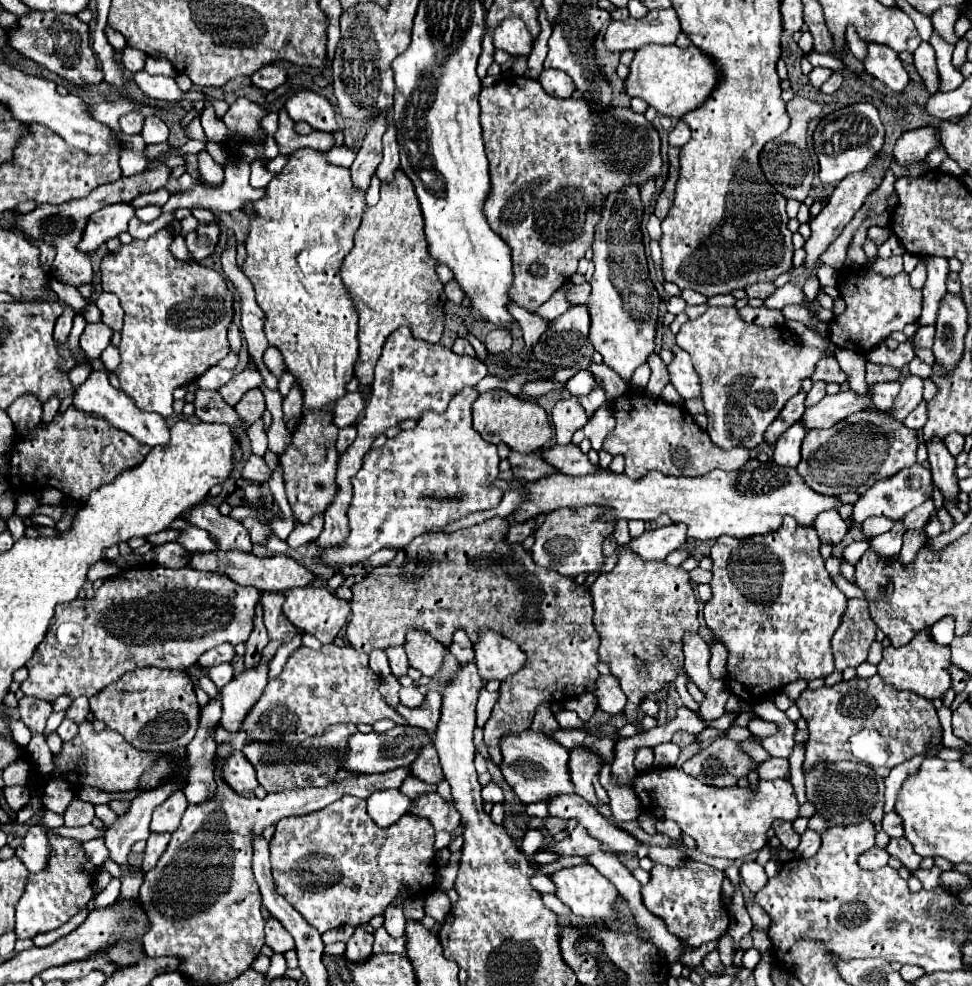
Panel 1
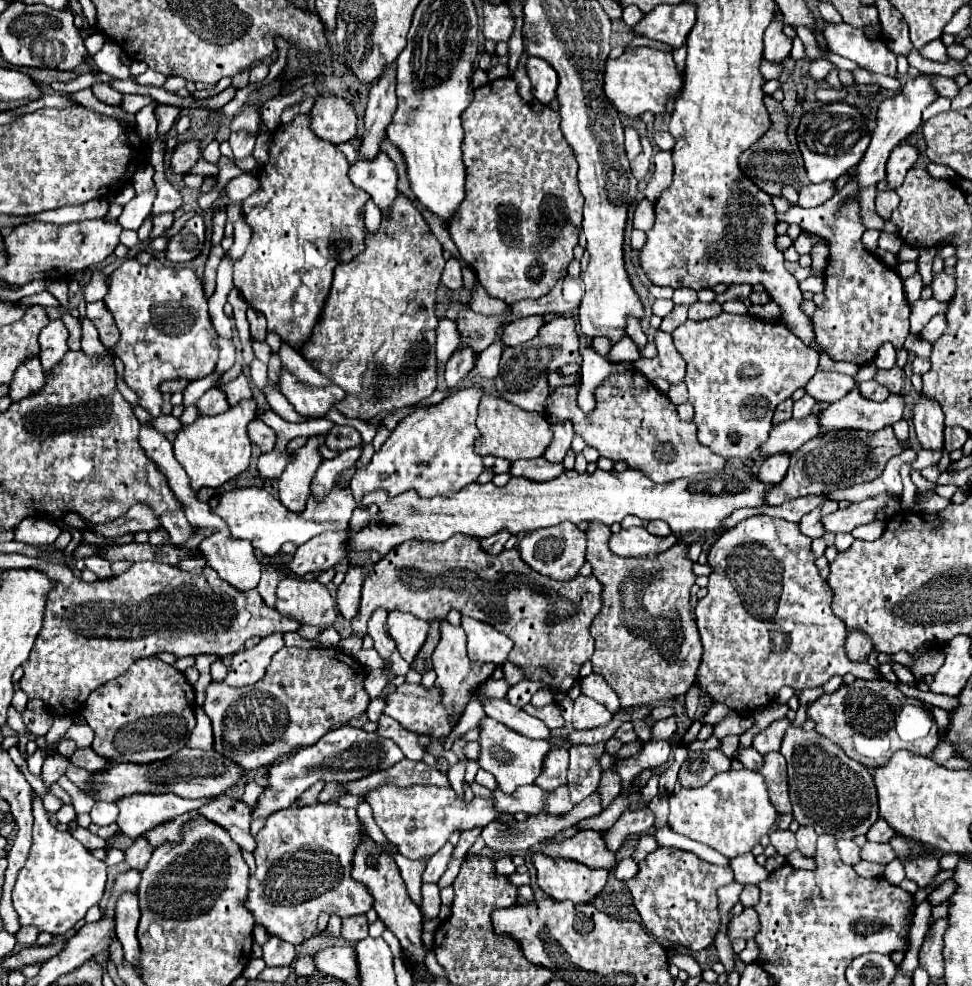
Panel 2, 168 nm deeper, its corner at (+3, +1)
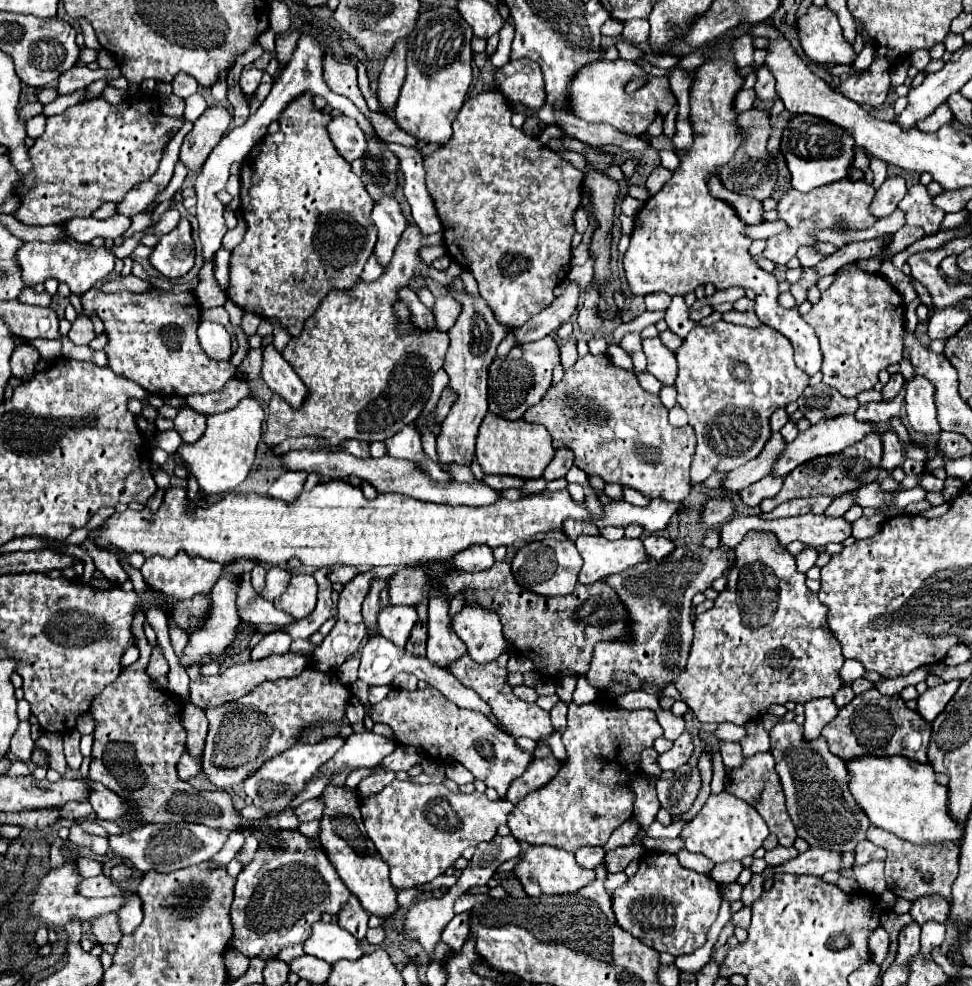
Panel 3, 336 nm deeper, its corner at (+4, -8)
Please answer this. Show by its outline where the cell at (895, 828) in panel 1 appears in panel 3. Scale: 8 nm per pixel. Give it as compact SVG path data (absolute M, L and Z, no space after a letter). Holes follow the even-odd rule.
M860 841L854 849L854 867L864 865L868 861L884 861L884 859L886 859L886 851L870 841Z

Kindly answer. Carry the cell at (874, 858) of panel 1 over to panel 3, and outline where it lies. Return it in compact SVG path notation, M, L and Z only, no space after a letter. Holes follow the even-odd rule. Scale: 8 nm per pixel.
M810 847L806 853L800 853L788 863L772 867L774 873L794 873L794 875L814 875L822 877L828 871L840 871L840 853Z

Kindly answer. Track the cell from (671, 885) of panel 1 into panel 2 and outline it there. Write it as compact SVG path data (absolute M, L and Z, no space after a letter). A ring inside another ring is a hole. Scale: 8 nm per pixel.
M669 846L657 848L641 864L639 874L627 880L633 904L641 914L645 928L655 936L687 950L703 950L713 942L719 930L717 890L733 882L733 870L709 864L693 852Z

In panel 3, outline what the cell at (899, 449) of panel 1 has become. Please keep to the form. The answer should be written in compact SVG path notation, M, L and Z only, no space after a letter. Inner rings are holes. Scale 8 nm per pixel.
M878 433L866 435L864 439L860 439L860 443L854 443L852 447L846 447L844 451L840 451L836 455L820 457L820 459L814 459L814 461L808 461L808 463L796 467L796 471L792 471L790 475L784 477L784 485L782 485L780 493L774 499L764 499L760 509L762 511L772 511L780 503L796 499L796 497L816 497L816 495L838 497L842 493L856 491L856 489L860 489L860 487L874 481L876 473L880 471L880 459L882 459L880 435Z

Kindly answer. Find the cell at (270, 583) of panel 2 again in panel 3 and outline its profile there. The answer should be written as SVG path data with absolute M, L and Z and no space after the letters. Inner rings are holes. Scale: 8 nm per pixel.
M256 565L252 569L252 575L250 575L250 581L252 581L252 587L256 591L262 591L264 589L264 577L266 577L266 569L262 565Z

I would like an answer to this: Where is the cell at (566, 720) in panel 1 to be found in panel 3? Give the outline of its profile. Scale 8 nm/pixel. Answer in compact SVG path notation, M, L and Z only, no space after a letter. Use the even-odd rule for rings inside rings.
M462 655L460 659L456 659L456 663L452 663L452 667L446 667L462 685L474 689L484 701L488 701L490 709L492 709L492 715L496 717L498 725L508 733L512 735L514 739L518 737L530 737L534 741L544 741L552 731L552 723L550 723L550 713L540 709L536 703L526 703L526 701L520 701L514 693L512 693L512 687L506 683L506 677L508 677L508 669L506 669L506 663L508 663L508 655L500 655L500 659L494 659L492 663L484 663L484 665L478 665L474 663L468 655Z

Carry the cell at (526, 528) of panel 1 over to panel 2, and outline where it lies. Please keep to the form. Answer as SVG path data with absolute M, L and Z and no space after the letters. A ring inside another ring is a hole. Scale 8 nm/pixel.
M501 530L501 532L497 532L497 534L493 534L493 536L485 538L485 540L481 540L481 548L485 552L489 552L489 554L499 554L509 538L511 538L511 534L507 530Z

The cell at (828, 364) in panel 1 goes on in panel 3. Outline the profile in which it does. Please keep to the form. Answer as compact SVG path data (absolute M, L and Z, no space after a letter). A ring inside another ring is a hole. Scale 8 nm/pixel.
M828 385L806 387L796 403L798 403L798 409L802 411L804 419L810 421L810 425L814 425L822 419L854 415L858 409L856 399L846 399L836 389L832 389Z

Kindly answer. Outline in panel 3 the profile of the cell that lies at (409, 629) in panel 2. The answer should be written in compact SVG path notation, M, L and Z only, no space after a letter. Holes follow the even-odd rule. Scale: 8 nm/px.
M388 605L378 615L380 635L390 639L396 647L404 649L404 645L406 645L406 641L410 637L410 631L412 631L416 621L418 621L418 615L416 615L414 607Z

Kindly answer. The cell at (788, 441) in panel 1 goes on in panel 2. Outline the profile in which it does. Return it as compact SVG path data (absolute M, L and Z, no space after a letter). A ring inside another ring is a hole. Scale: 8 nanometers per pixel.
M773 454L763 462L763 466L759 470L759 478L763 482L779 484L785 478L787 468L789 468L789 454Z

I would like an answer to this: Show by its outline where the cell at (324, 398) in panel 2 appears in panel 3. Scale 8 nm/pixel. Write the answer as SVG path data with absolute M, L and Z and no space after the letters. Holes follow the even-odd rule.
M274 345L262 347L262 379L294 409L300 407L308 397L308 389L304 387L300 377L296 377L294 369L282 359L280 351L274 349Z

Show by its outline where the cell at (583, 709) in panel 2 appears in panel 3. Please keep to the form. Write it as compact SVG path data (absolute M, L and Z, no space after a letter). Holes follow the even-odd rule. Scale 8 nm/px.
M600 701L588 705L568 703L568 727L562 733L562 741L568 757L562 763L560 773L550 783L546 783L538 791L528 793L524 799L516 803L516 811L508 815L508 827L512 835L518 841L526 841L530 845L552 845L572 853L584 845L604 847L612 831L632 817L634 791L630 785L638 775L642 775L640 753L644 749L650 749L658 737L662 737L662 727L656 721L654 711L650 709L628 711L618 707L616 703L600 703Z

